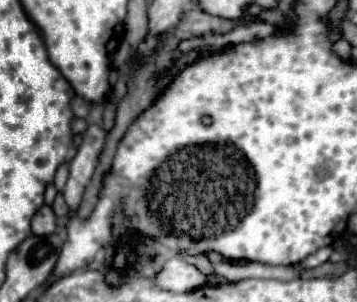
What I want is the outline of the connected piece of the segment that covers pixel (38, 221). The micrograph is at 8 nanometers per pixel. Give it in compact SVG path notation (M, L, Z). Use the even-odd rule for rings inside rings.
M42 205L38 209L38 213L32 217L32 233L38 233L38 235L46 235L46 233L52 233L56 227L56 215L52 211L50 205Z

